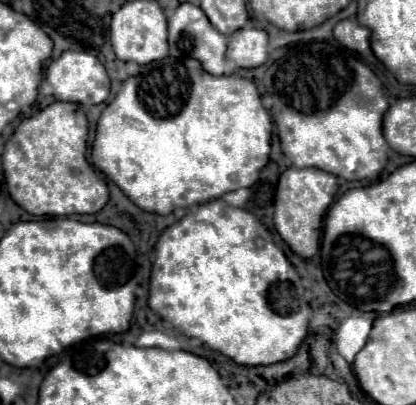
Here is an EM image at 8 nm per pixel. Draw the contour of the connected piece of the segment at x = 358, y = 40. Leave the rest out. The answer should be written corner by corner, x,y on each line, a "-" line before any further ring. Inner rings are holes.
355,17
339,21
333,29
333,35
341,45
351,51
363,53
365,49
370,48
371,31
367,27
361,27

